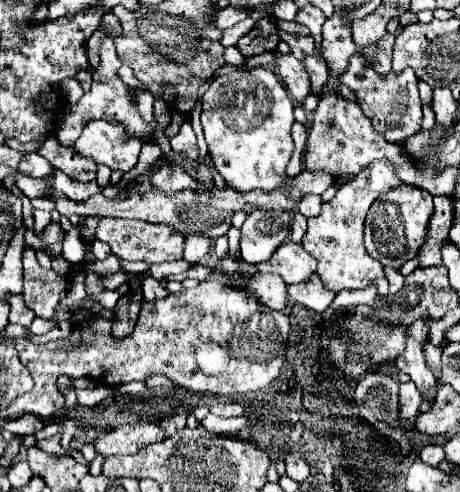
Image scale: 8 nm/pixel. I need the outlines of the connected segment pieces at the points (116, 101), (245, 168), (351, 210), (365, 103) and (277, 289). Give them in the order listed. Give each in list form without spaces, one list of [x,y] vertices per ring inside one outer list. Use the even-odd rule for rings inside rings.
[[[106,35],[104,41],[100,43],[100,65],[92,71],[92,89],[88,93],[84,93],[84,97],[74,107],[70,107],[70,111],[66,111],[56,125],[56,139],[62,147],[70,147],[80,137],[80,131],[84,129],[84,125],[90,119],[104,119],[110,123],[120,123],[134,137],[144,137],[156,127],[156,121],[152,121],[148,125],[140,117],[138,107],[128,97],[128,87],[116,75],[118,69],[120,69],[120,59],[118,59],[116,49],[114,49],[114,37]]]
[[[254,67],[216,77],[202,99],[202,127],[218,173],[234,191],[272,191],[286,183],[286,165],[294,151],[290,135],[294,105],[274,71]]]
[[[376,161],[368,169],[360,171],[352,181],[340,185],[334,199],[324,203],[322,213],[314,219],[308,219],[308,231],[302,239],[302,245],[318,259],[318,275],[328,291],[338,293],[342,289],[366,289],[368,285],[376,285],[378,299],[390,295],[384,267],[366,253],[364,219],[378,195],[398,185],[400,179],[394,173],[394,165],[388,161]]]
[[[356,53],[356,55],[352,55],[348,71],[340,77],[340,81],[358,95],[364,115],[372,123],[376,123],[376,129],[382,131],[388,141],[404,143],[408,137],[412,137],[420,131],[422,103],[420,103],[420,95],[418,95],[418,79],[412,69],[404,69],[404,73],[400,73],[400,75],[388,73],[388,75],[380,77],[368,65],[368,61],[360,53]]]
[[[256,273],[254,277],[244,277],[244,285],[254,293],[266,307],[274,311],[284,311],[288,305],[288,285],[278,273]]]

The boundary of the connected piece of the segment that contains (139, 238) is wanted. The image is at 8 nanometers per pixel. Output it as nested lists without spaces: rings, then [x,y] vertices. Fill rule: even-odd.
[[[104,217],[95,231],[95,238],[107,243],[111,252],[126,261],[144,261],[144,263],[162,263],[162,261],[178,261],[184,255],[184,235],[170,225],[154,225],[138,219],[118,219]]]

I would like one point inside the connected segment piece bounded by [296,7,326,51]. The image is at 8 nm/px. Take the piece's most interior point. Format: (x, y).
(312, 18)

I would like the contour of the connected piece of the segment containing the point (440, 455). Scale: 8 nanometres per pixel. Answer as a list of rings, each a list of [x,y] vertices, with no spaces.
[[[424,445],[418,453],[418,459],[422,459],[426,465],[436,467],[444,459],[444,449],[436,447],[436,445]]]

